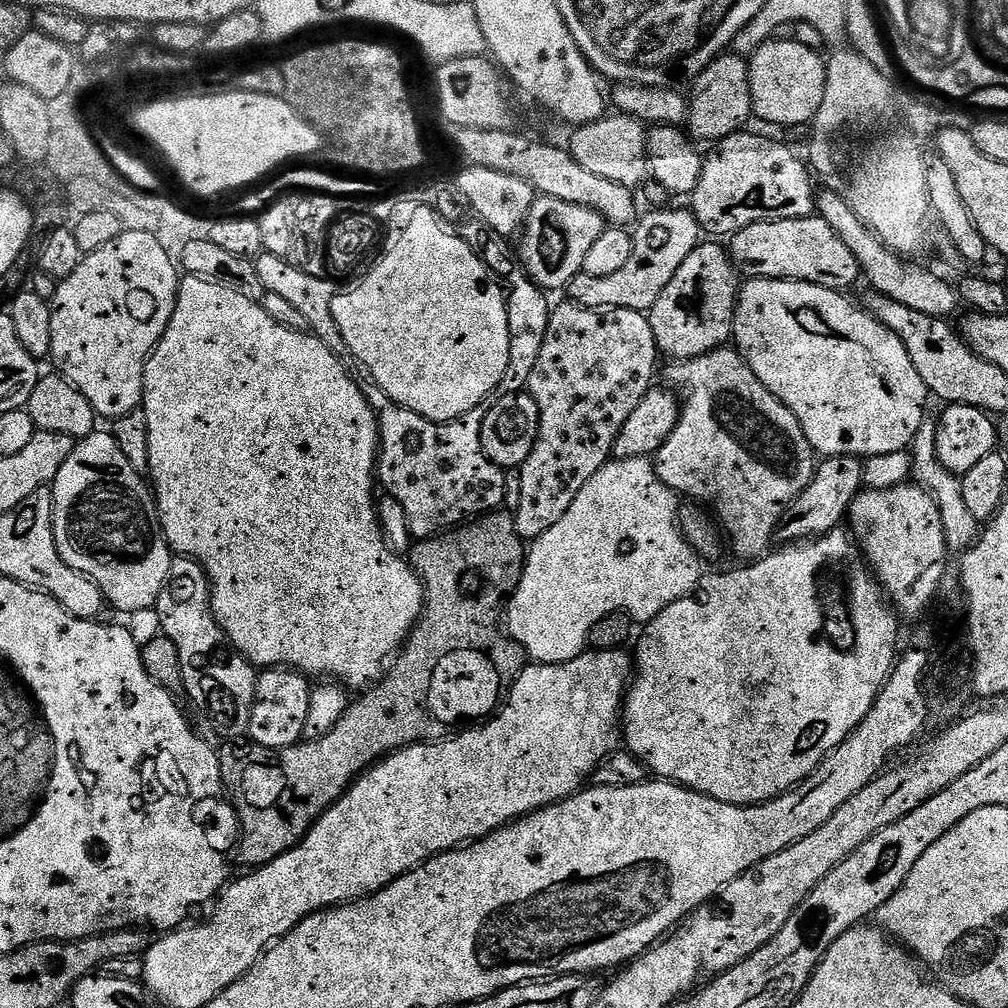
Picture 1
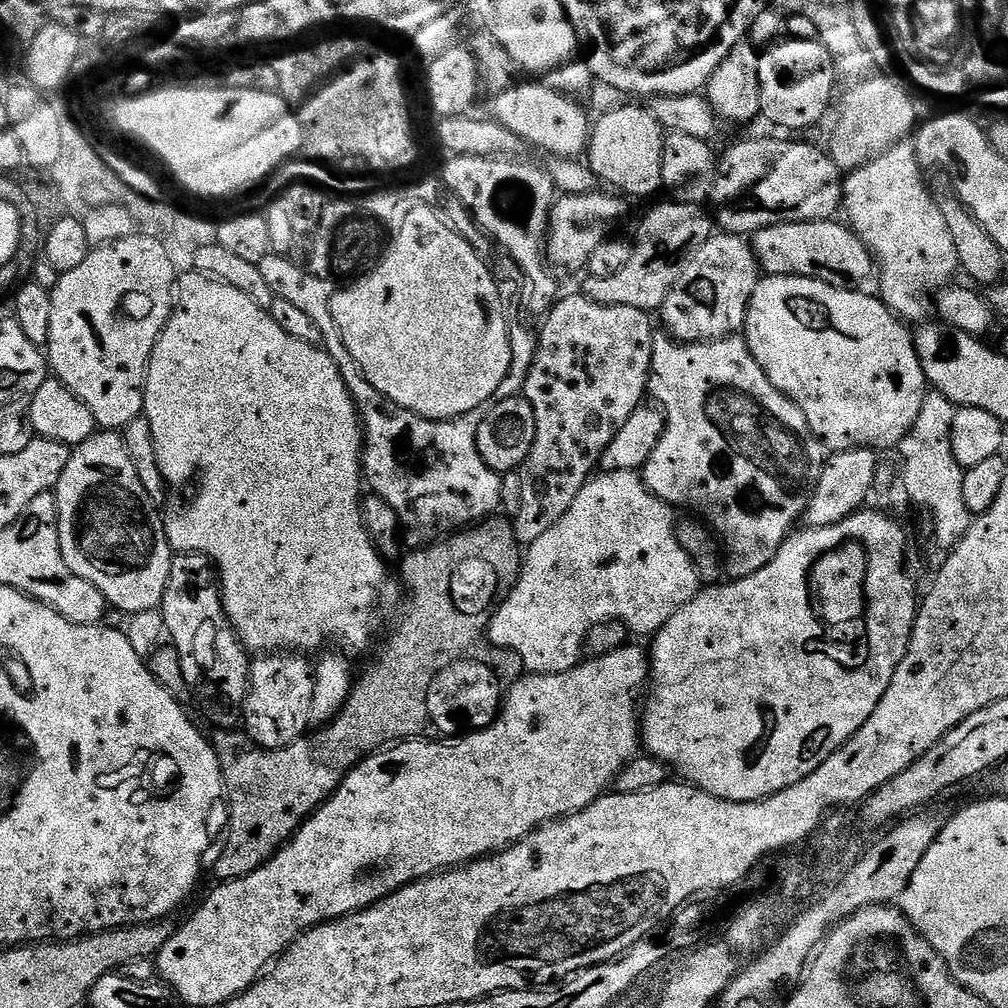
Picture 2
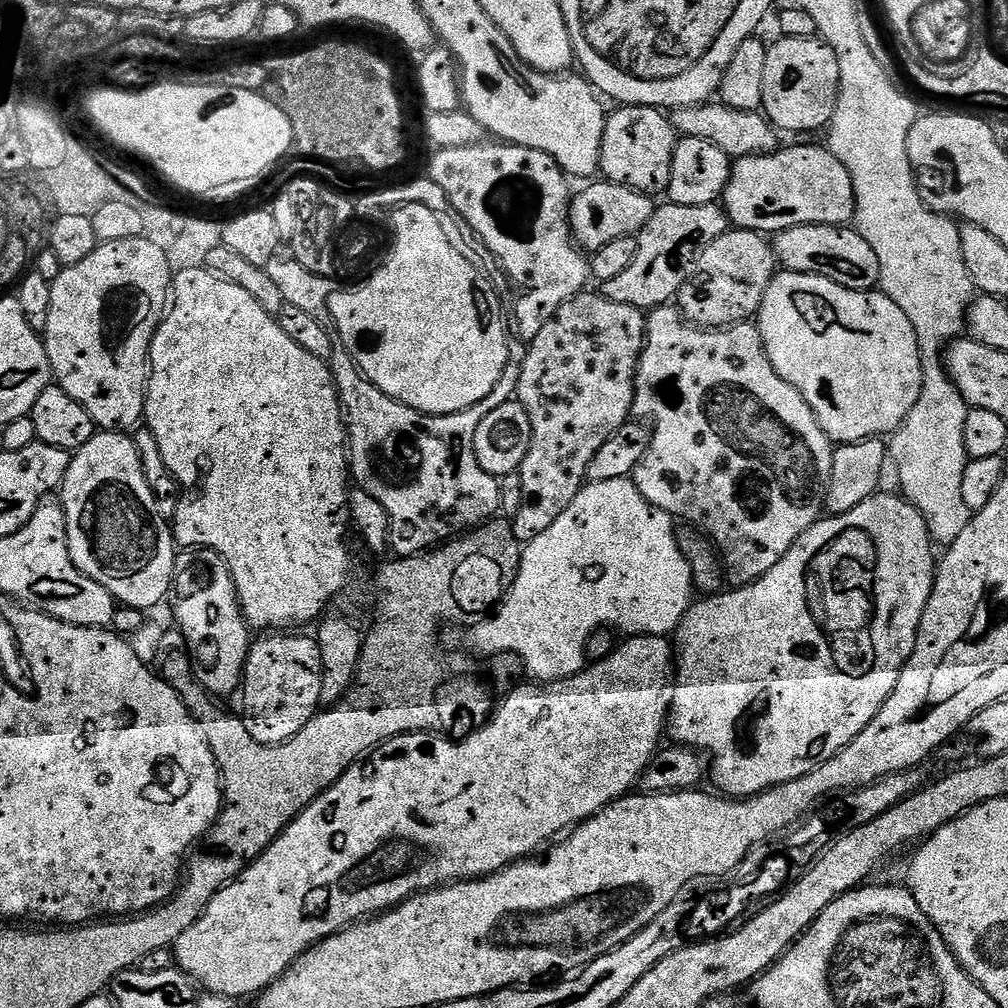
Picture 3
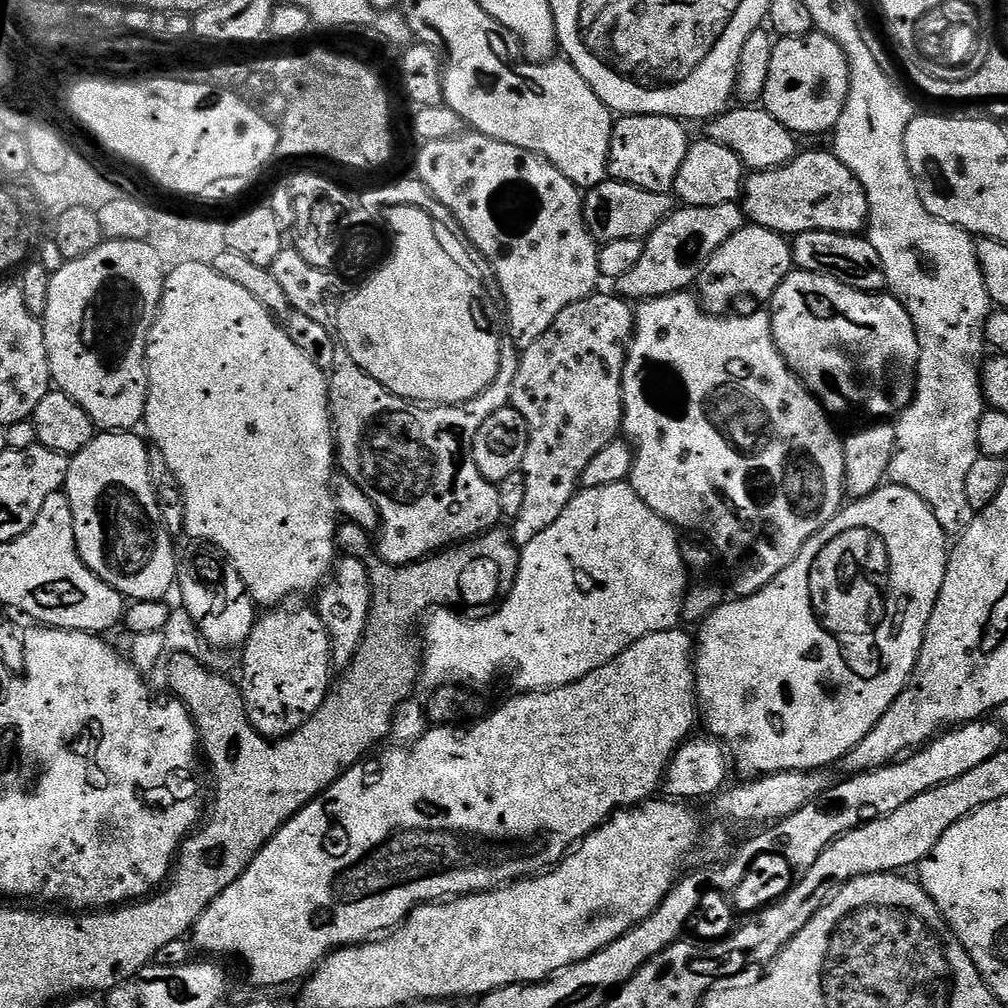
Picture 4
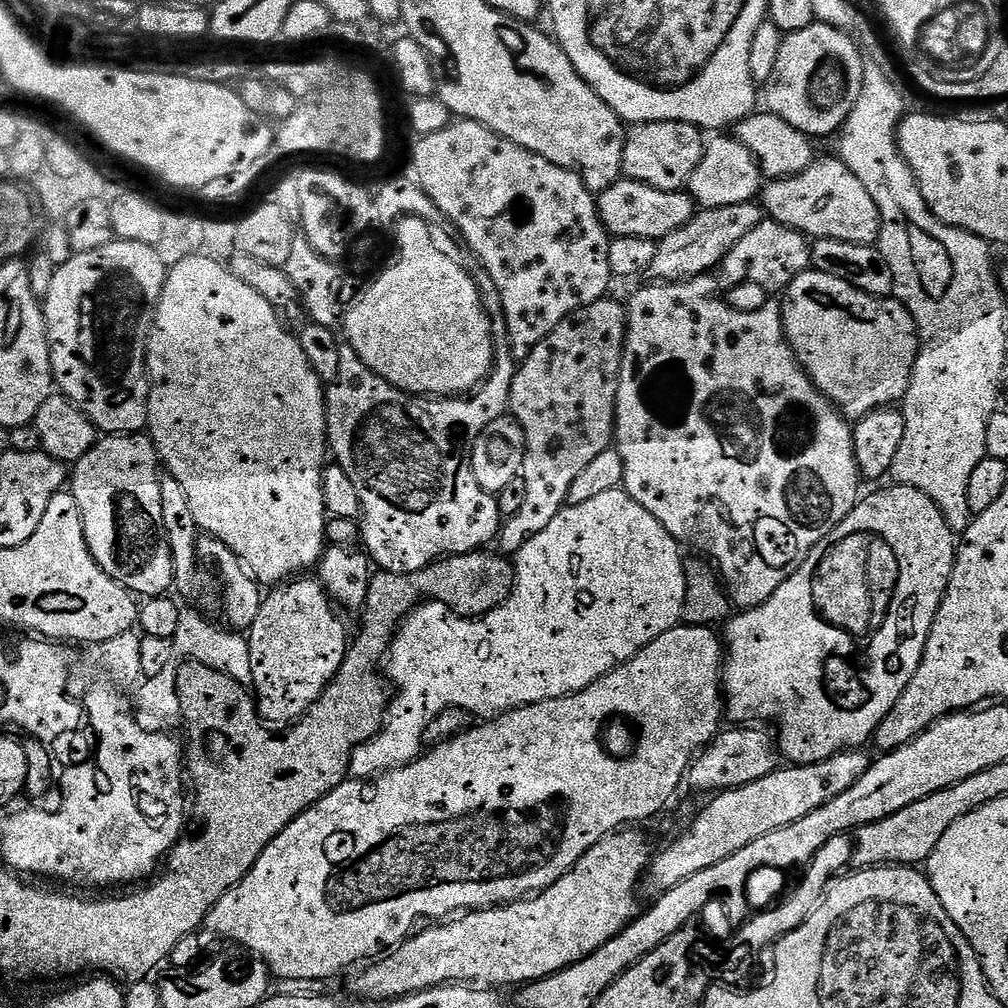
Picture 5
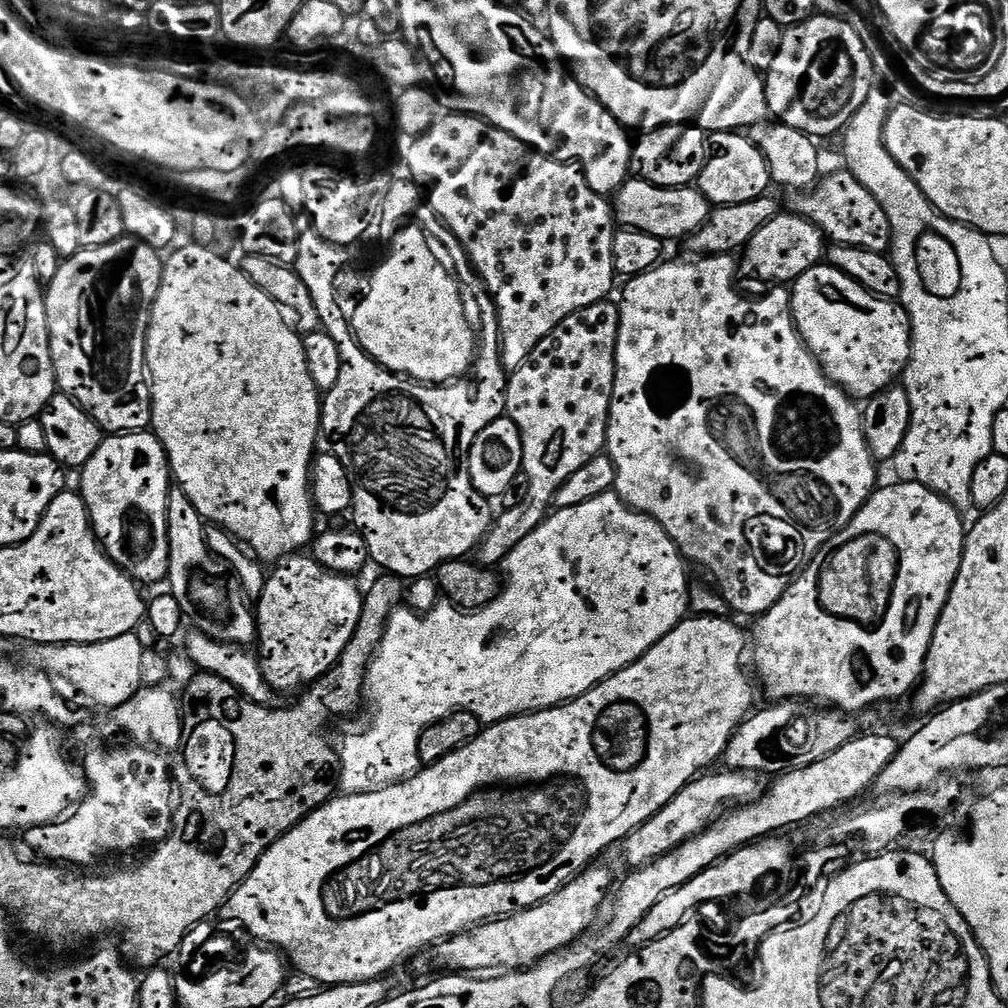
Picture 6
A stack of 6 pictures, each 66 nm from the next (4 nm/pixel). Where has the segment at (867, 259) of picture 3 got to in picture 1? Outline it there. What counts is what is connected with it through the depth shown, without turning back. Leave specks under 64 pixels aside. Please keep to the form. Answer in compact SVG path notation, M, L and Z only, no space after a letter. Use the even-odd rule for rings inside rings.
M819 214L789 220L767 220L754 226L746 226L731 237L730 255L733 264L745 277L757 280L805 280L818 286L848 290L862 276L858 258L850 254L850 246L846 246L846 242L842 242L842 238L838 238L838 234L830 230L830 222L823 220Z

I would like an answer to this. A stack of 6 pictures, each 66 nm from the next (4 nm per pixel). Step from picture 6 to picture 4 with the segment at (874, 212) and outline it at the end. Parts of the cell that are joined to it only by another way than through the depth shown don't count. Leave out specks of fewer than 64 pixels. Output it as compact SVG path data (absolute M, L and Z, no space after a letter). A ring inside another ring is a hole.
M801 151L788 164L765 172L752 172L744 181L742 207L751 223L795 238L803 232L847 232L860 234L868 222L868 199L858 178L831 151Z

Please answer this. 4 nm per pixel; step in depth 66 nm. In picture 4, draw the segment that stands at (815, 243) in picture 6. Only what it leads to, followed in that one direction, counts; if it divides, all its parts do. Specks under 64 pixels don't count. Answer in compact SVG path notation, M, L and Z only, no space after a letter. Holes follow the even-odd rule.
M748 222L740 228L706 262L700 271L698 299L704 309L724 314L739 296L753 296L756 300L771 301L782 282L794 270L794 257L789 237L769 228Z

